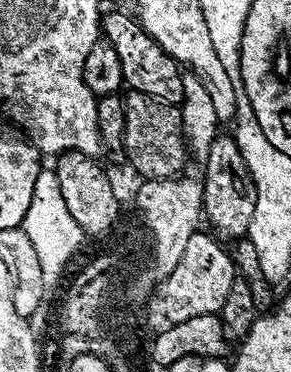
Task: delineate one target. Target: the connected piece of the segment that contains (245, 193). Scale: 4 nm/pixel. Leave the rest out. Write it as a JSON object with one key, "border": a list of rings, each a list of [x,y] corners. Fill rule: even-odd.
{"border":[[[233,134],[216,135],[211,149],[208,150],[204,170],[206,172],[200,176],[200,182],[203,189],[202,205],[205,218],[210,218],[211,225],[215,227],[213,230],[219,236],[227,235],[230,241],[243,238],[249,232],[258,194],[252,173],[244,161],[244,153],[240,153],[240,145],[236,145]]]}

